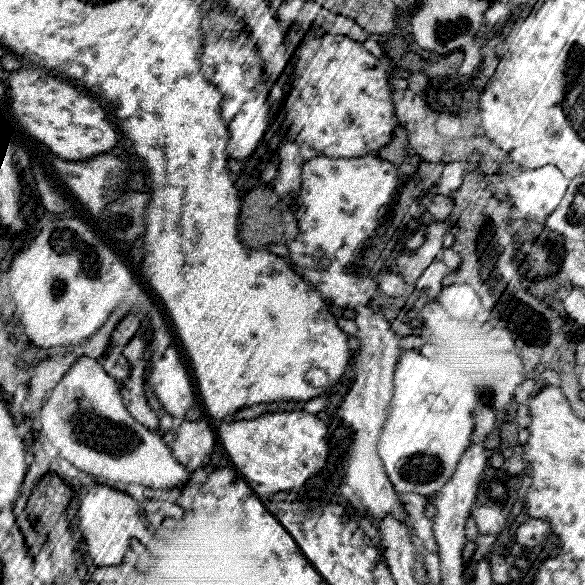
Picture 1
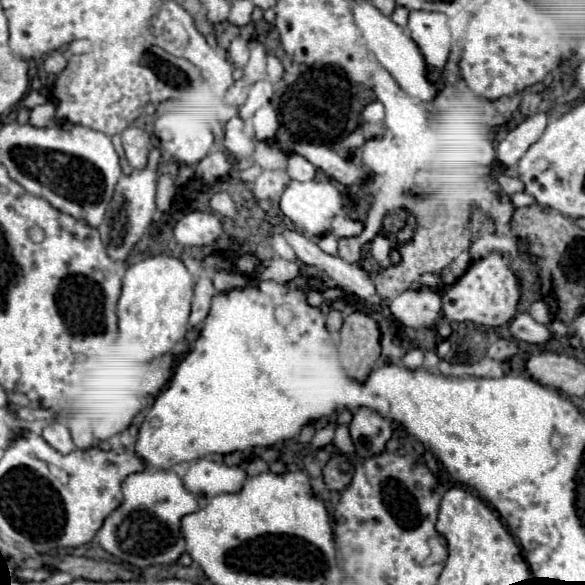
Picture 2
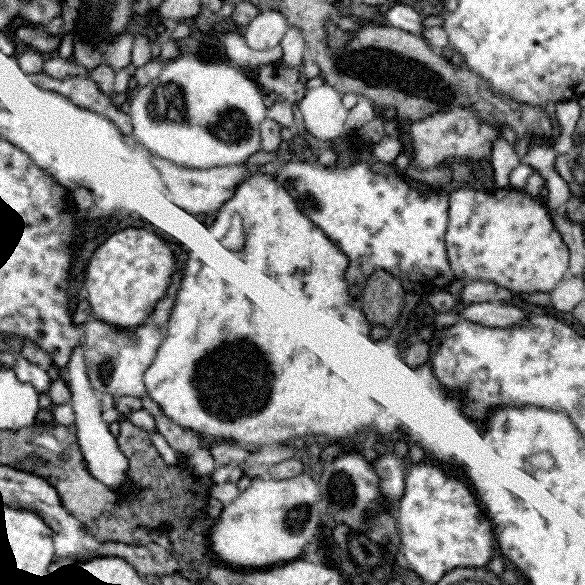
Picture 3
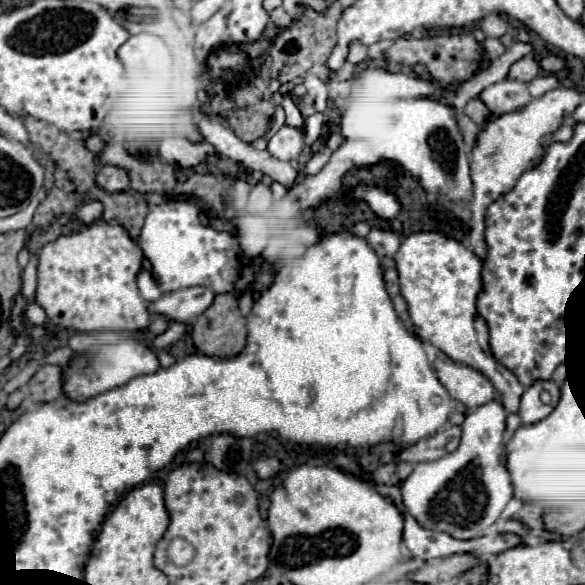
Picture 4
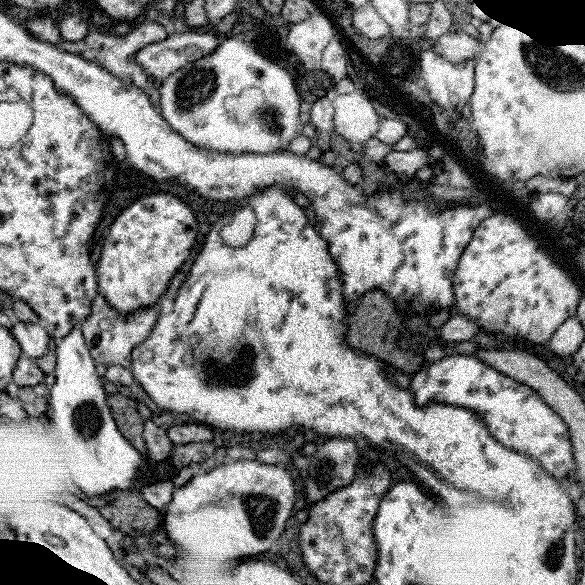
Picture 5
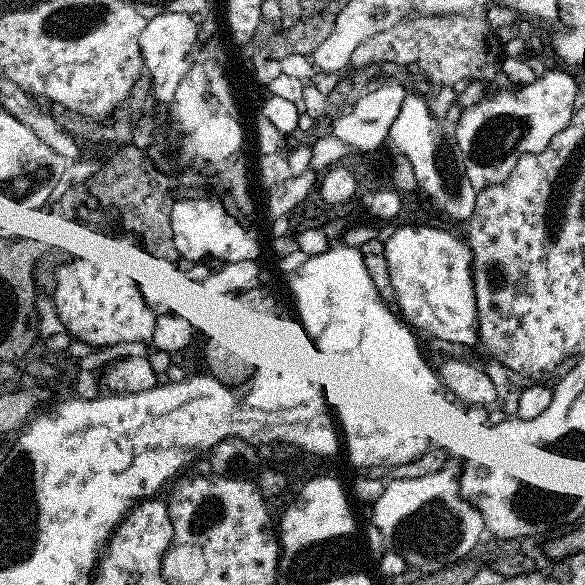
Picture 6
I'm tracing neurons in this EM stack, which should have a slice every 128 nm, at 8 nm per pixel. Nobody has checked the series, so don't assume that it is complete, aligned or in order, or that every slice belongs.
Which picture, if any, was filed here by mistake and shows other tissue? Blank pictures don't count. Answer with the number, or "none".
none

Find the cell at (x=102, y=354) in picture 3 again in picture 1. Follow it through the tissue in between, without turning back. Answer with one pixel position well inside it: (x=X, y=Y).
(x=192, y=445)

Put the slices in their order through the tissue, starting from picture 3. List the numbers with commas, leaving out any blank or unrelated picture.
3, 5, 1, 4, 6, 2

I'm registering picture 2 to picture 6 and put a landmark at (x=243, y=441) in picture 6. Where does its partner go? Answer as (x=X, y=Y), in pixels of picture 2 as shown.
(x=358, y=423)

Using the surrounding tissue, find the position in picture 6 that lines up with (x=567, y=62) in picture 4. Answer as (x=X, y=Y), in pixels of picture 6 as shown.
(x=568, y=42)

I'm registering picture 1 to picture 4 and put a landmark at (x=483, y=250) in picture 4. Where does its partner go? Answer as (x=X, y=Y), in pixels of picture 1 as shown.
(x=300, y=493)

